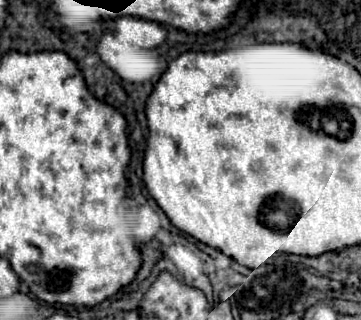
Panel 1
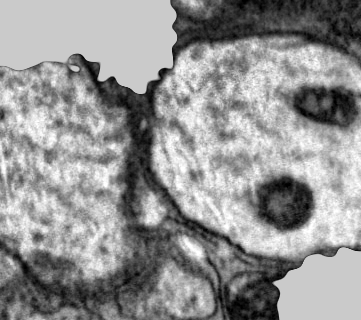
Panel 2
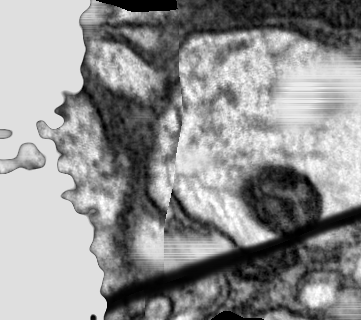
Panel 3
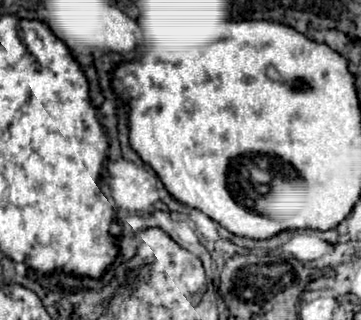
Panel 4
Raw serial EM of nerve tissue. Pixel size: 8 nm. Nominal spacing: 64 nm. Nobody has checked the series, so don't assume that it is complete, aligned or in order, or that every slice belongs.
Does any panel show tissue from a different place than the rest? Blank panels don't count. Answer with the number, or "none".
none

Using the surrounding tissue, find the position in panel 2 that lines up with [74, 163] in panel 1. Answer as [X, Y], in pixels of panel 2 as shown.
[81, 153]

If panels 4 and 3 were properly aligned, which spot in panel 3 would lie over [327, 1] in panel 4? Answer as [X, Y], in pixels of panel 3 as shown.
[338, 7]

